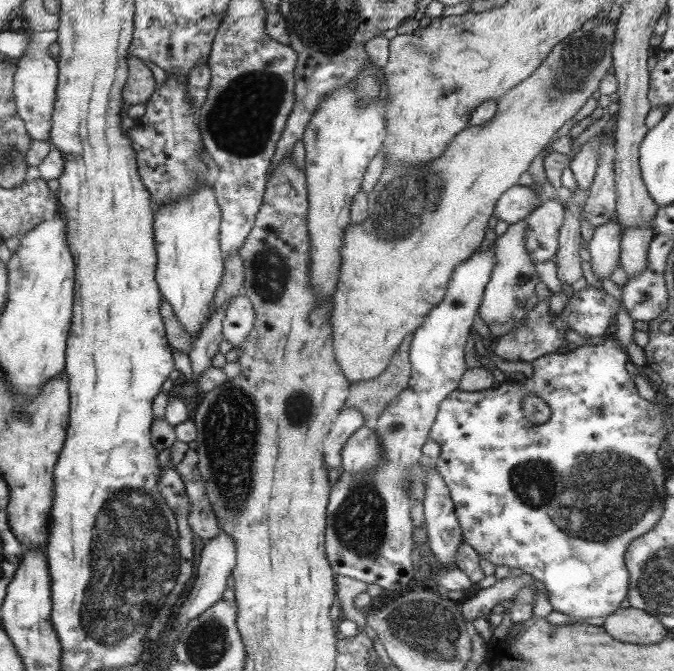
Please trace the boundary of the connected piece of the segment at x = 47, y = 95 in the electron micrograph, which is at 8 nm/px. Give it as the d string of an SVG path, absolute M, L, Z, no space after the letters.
M53 30L33 32L27 35L27 51L16 62L15 81L12 85L12 94L16 100L17 117L23 121L27 134L33 141L49 142L49 133L52 128L52 113L55 109L55 86L59 80L59 67L49 53L49 46L55 43L57 34Z

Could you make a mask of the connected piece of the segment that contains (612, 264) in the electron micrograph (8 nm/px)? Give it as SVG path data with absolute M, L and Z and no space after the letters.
M614 219L595 227L591 240L587 243L591 272L597 280L609 279L612 270L618 265L622 233Z

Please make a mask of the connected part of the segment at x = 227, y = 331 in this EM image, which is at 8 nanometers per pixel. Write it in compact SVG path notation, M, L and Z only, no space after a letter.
M240 292L232 298L224 313L222 337L232 348L238 348L253 328L255 313L252 304L244 293Z

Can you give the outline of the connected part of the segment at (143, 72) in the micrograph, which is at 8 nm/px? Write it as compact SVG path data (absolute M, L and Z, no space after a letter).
M133 54L127 56L127 65L128 78L123 90L125 104L145 105L157 87L152 71L145 62Z

